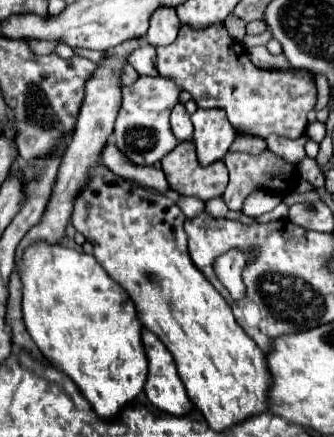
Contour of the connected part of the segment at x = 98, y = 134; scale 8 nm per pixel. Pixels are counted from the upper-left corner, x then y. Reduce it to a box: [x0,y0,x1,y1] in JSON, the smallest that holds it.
[16,42,140,262]

